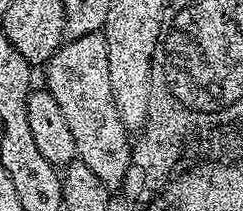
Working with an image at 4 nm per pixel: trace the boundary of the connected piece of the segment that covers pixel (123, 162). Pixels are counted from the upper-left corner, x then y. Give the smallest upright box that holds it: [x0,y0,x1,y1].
[44,32,132,192]

